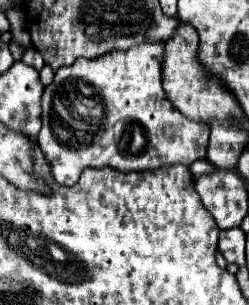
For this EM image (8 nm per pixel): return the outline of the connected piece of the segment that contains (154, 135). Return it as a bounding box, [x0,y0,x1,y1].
[38,44,210,186]

